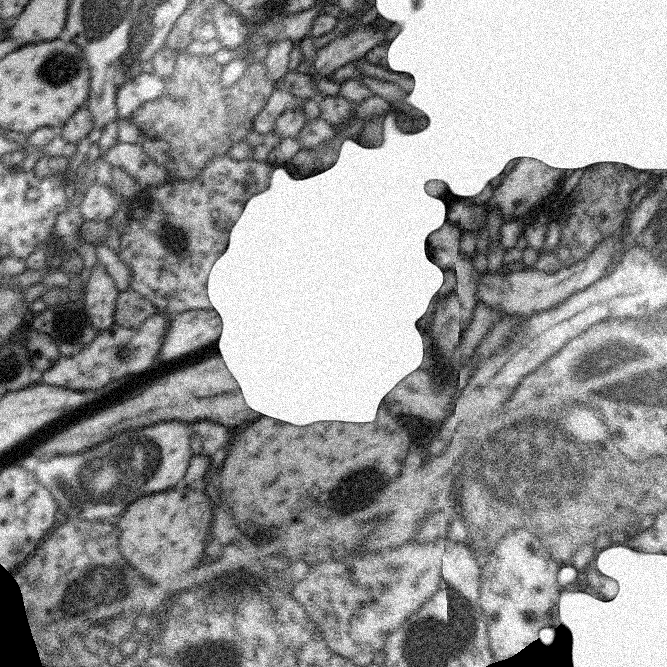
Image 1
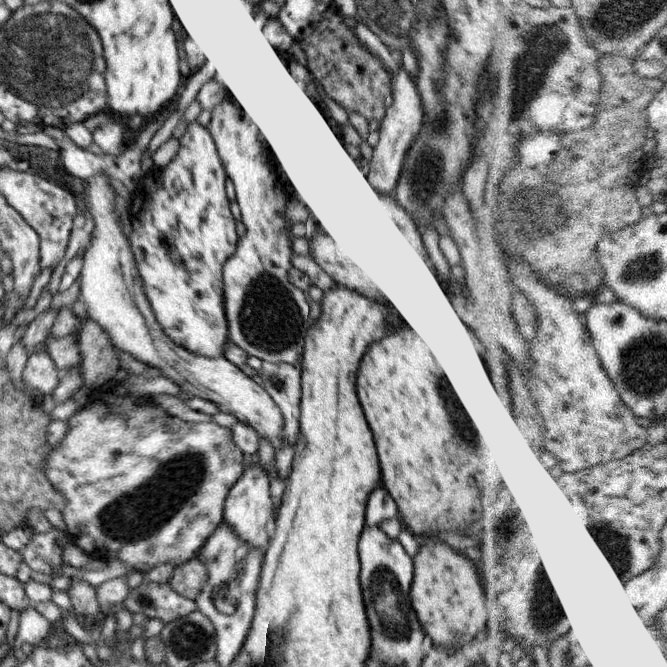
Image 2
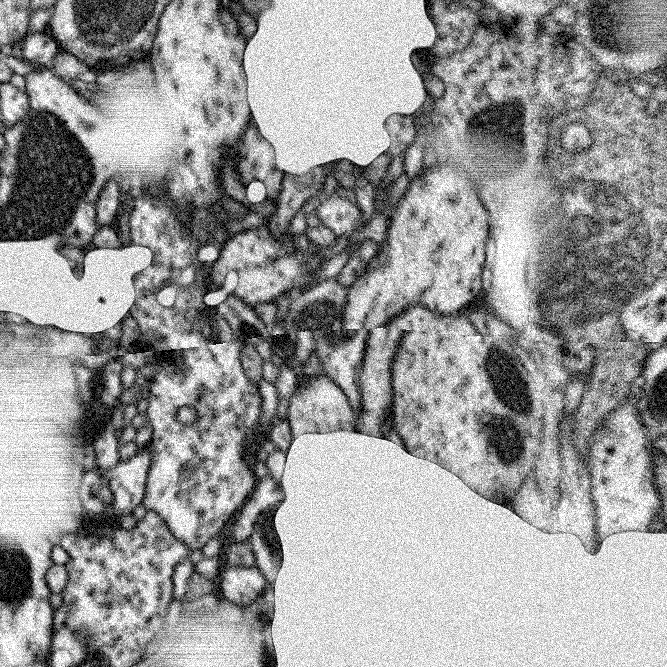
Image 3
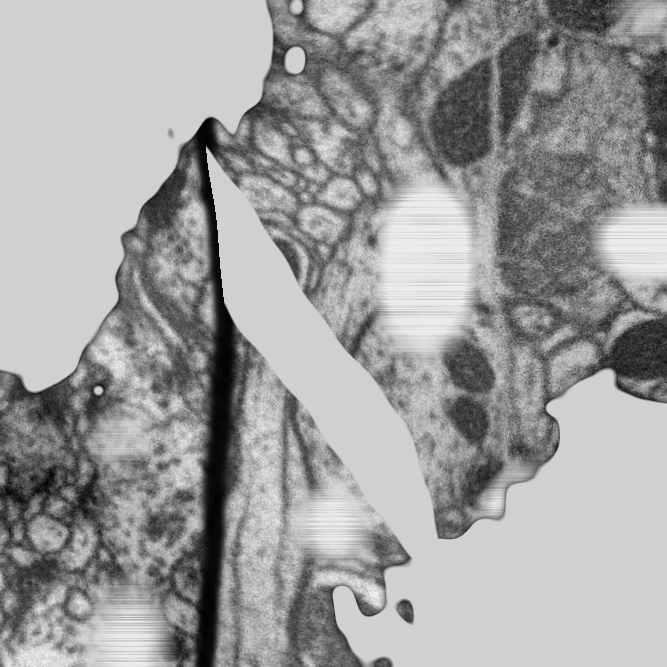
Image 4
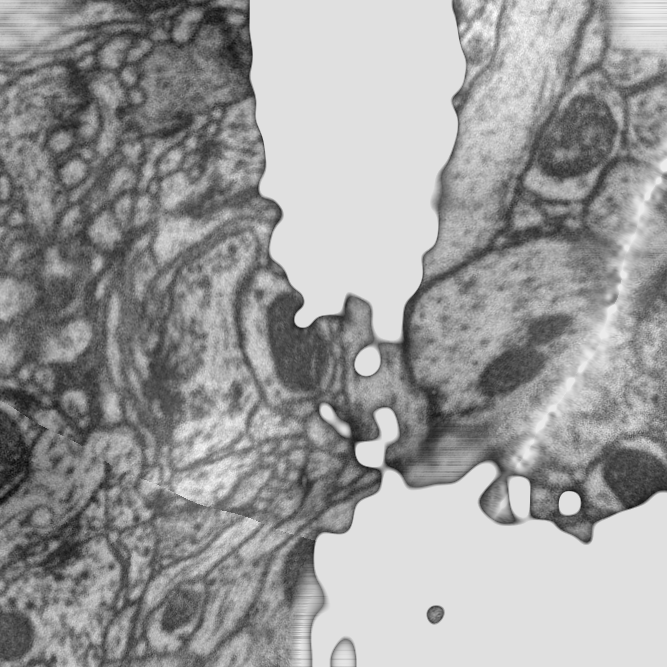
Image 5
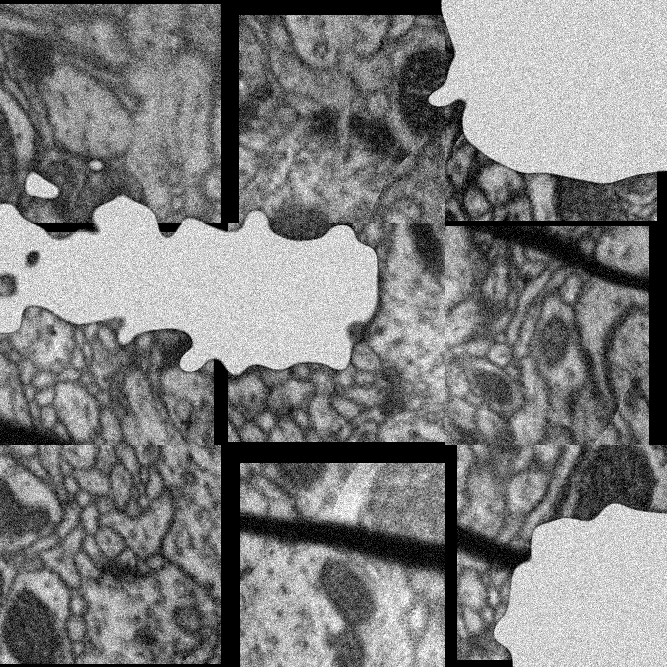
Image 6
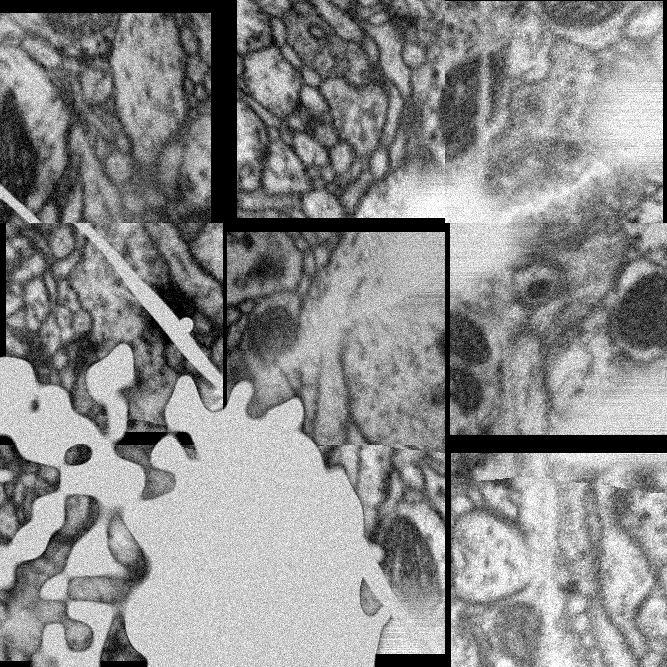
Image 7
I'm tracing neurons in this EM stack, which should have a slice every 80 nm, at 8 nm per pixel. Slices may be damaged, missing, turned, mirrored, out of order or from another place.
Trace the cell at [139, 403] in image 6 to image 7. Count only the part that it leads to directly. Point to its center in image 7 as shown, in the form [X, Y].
[361, 115]

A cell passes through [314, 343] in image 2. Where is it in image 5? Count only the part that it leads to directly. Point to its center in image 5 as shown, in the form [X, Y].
[464, 185]

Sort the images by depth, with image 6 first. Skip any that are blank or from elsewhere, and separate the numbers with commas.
6, 3, 7, 4, 5, 1, 2

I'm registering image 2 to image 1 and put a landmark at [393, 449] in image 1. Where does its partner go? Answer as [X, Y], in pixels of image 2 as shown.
[415, 343]

